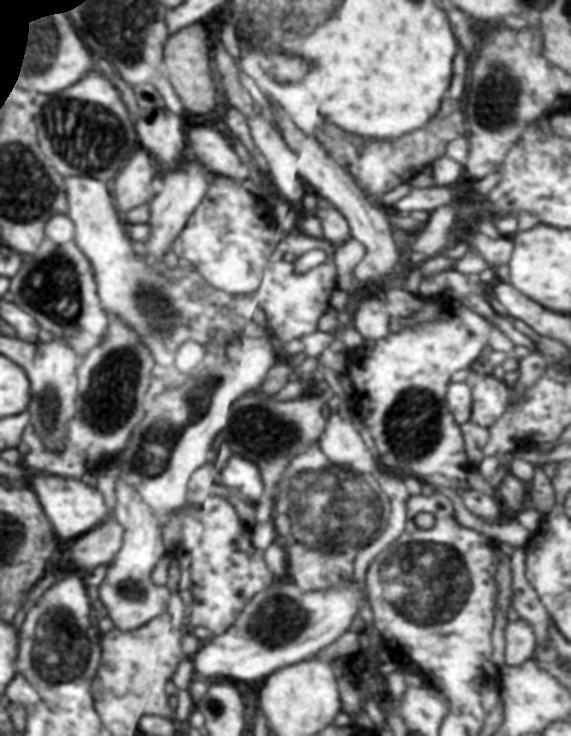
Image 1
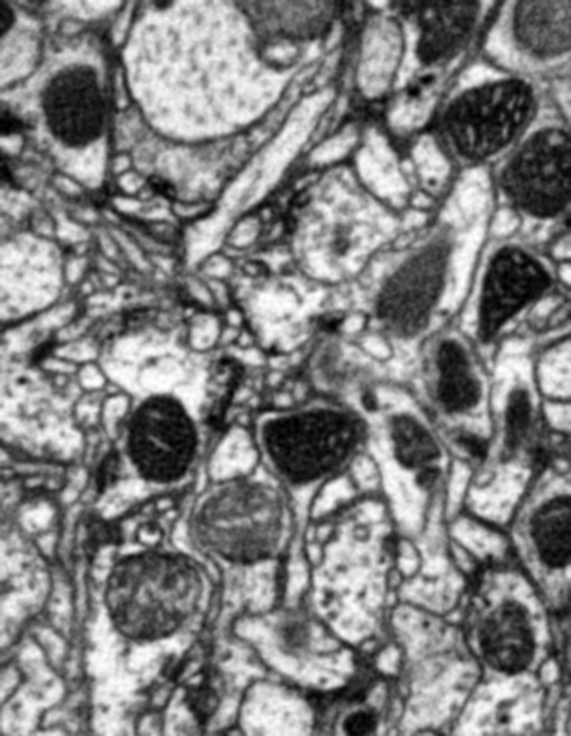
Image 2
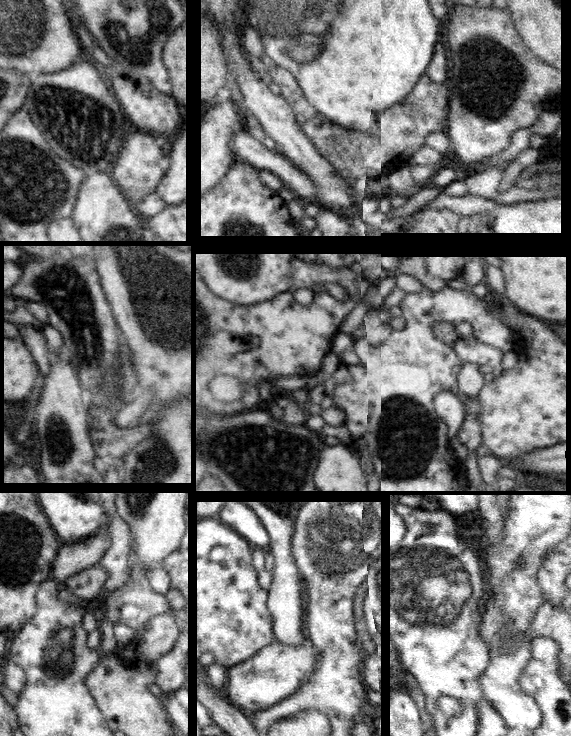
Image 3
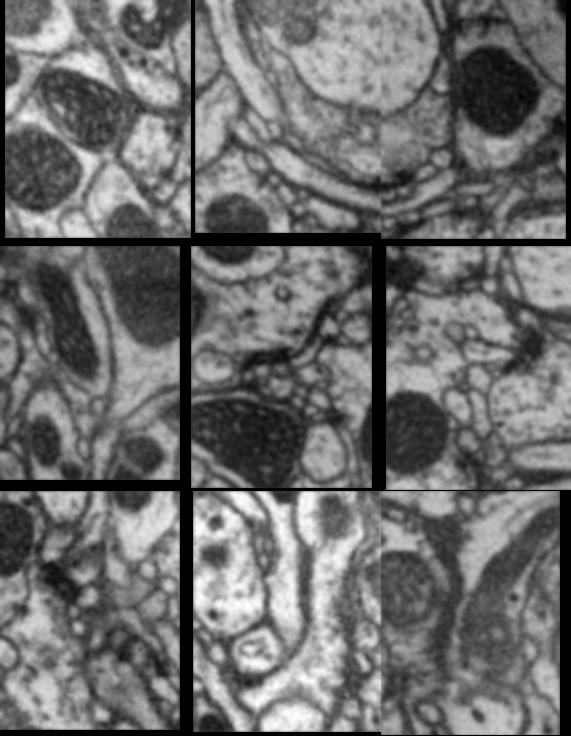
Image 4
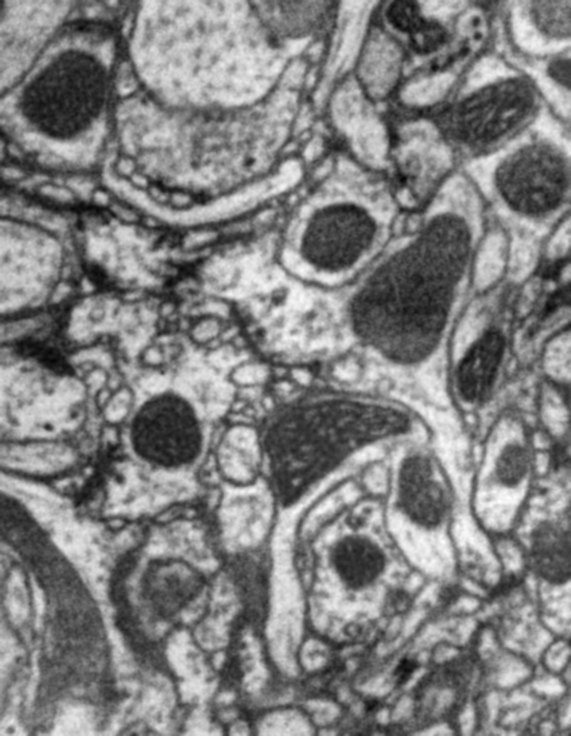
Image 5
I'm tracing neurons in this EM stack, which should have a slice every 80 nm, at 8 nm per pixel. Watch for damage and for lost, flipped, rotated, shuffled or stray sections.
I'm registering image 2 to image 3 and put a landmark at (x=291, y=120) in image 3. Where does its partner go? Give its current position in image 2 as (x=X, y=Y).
(x=290, y=119)

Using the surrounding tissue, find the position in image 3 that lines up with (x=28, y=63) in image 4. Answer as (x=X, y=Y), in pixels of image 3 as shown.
(x=20, y=78)

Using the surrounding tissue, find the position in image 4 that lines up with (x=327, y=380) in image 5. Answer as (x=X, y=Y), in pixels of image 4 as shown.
(x=234, y=377)

